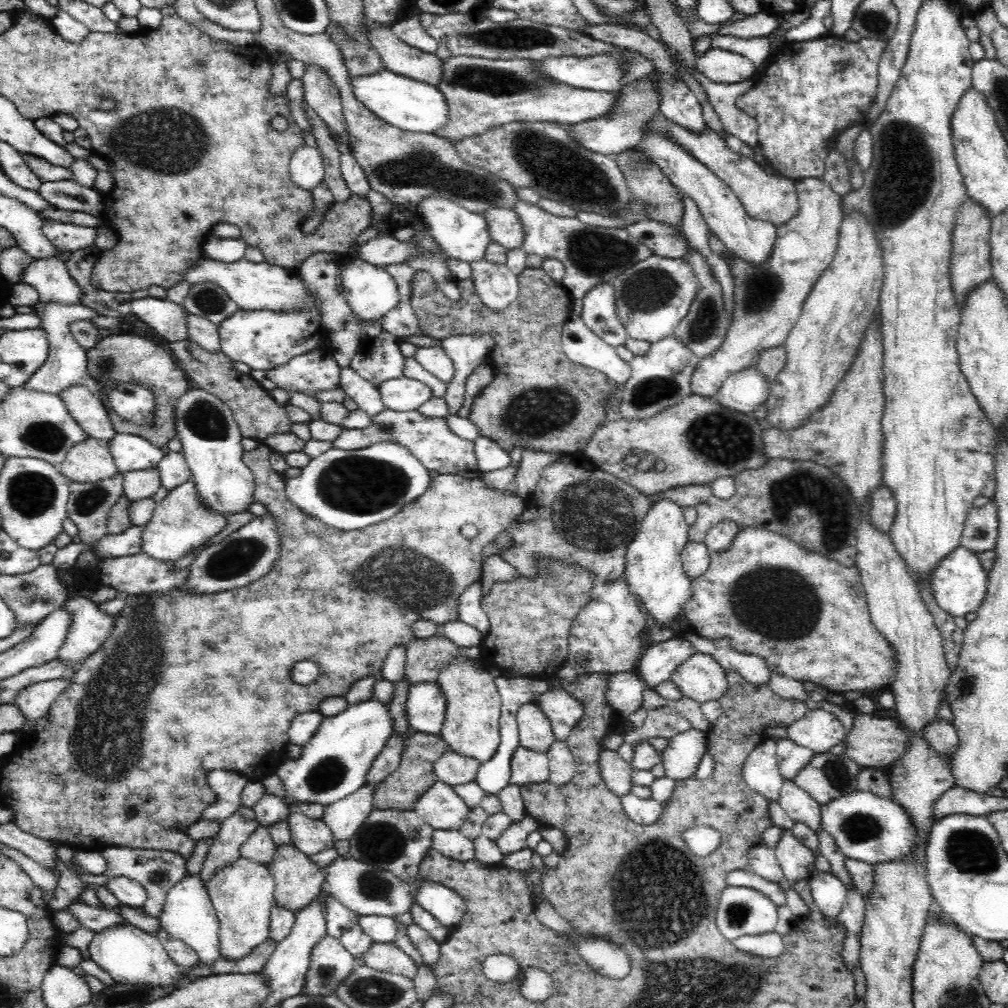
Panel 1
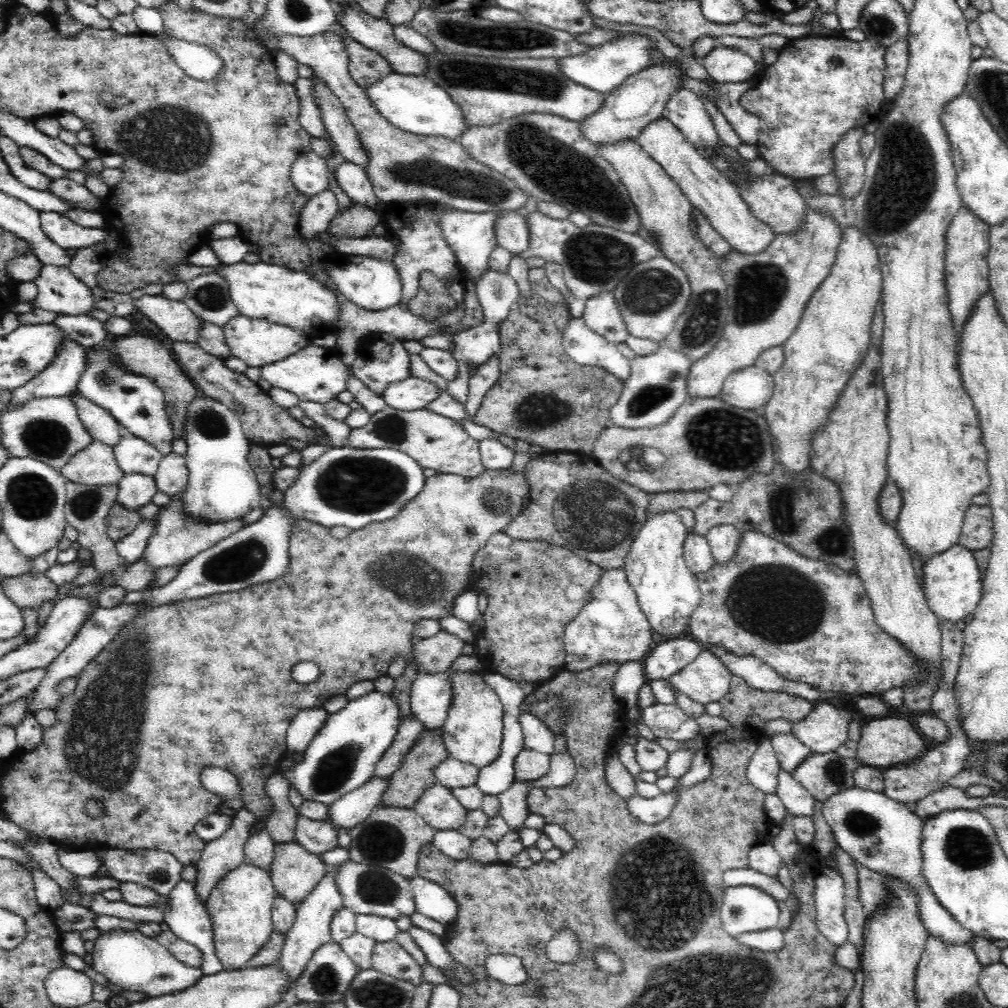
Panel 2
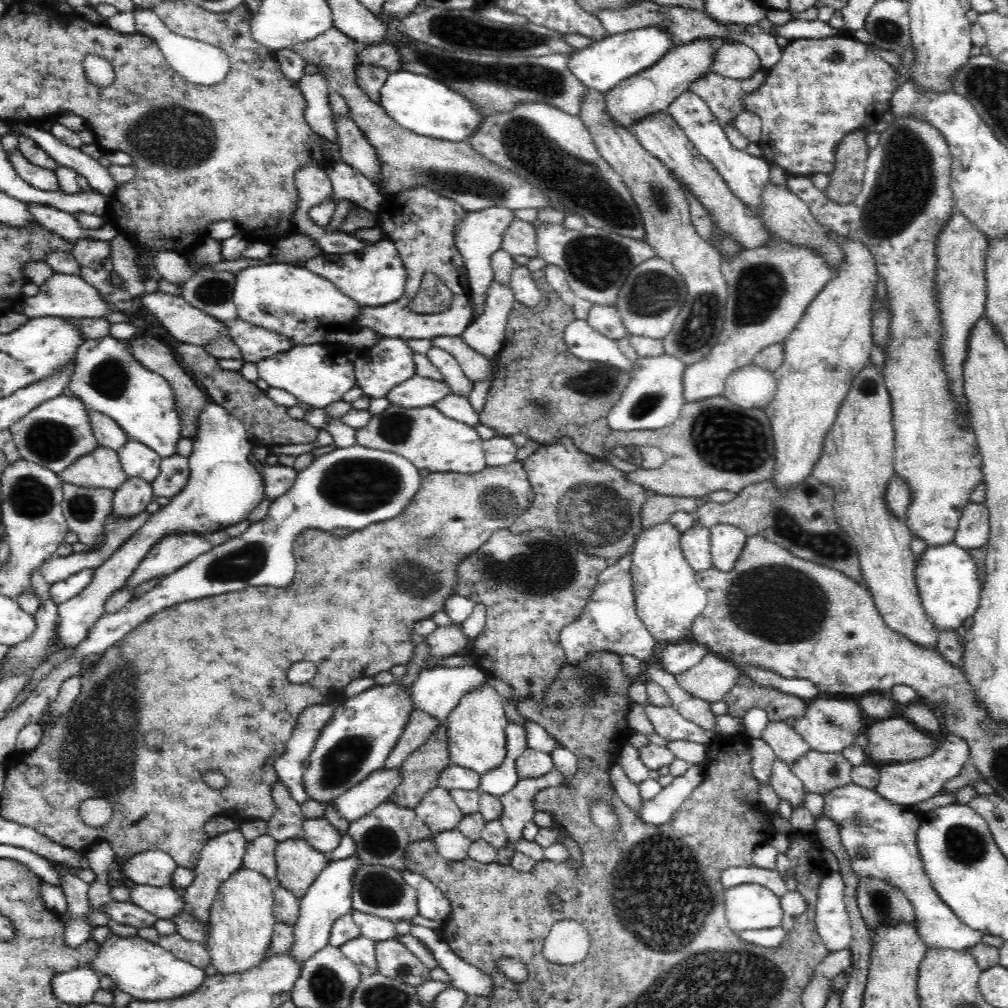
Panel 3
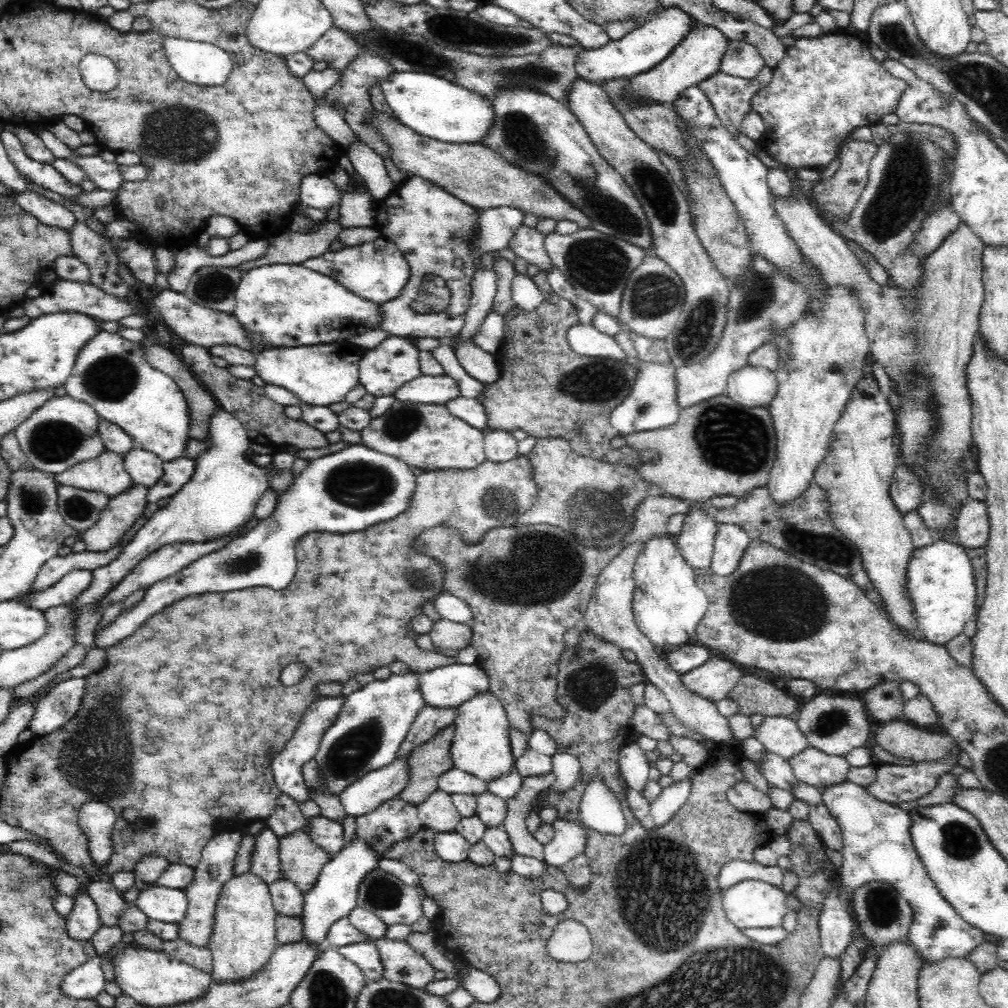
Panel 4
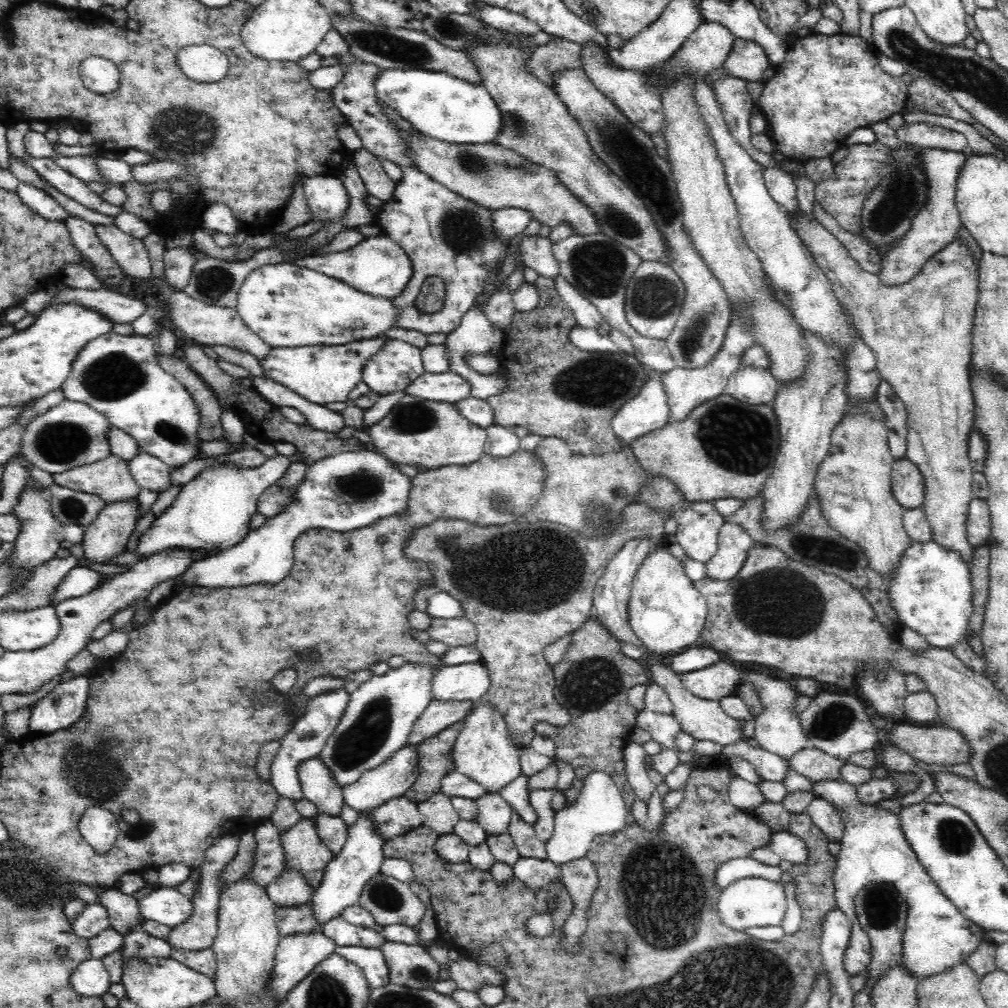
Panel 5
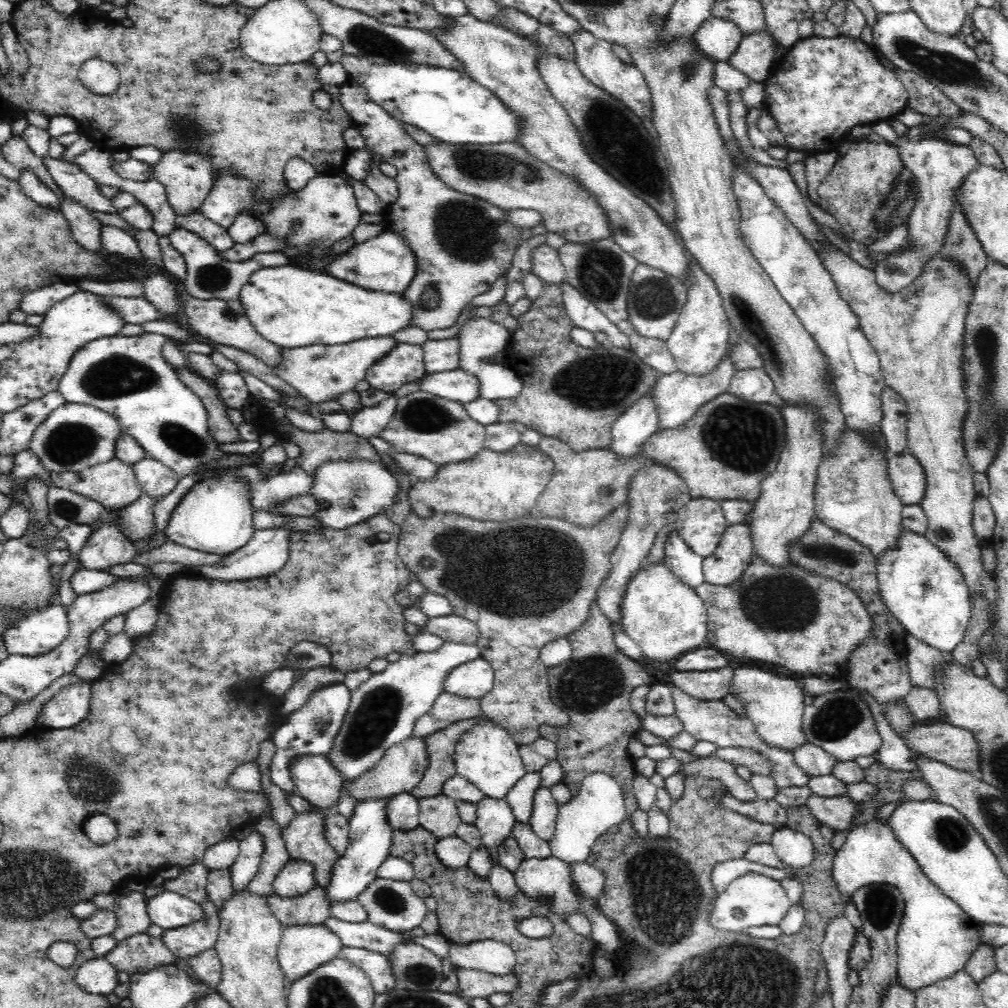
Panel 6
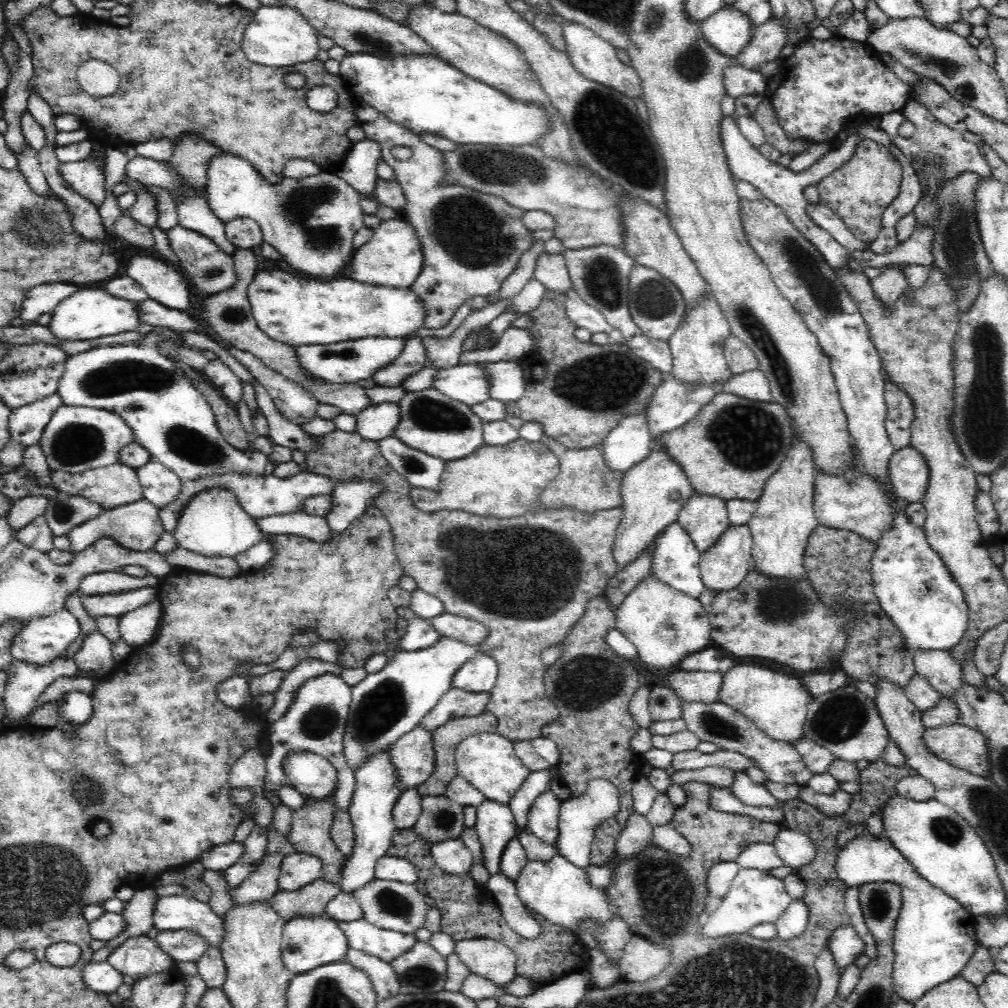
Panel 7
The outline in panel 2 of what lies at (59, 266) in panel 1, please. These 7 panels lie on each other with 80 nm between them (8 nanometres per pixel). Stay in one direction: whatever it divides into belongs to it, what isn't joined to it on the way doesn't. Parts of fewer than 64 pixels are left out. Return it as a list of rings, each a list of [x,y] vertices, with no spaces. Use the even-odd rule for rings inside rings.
[[[44,265],[35,280],[38,287],[34,300],[28,300],[33,309],[56,313],[59,316],[82,316],[96,310],[94,293],[68,267]]]

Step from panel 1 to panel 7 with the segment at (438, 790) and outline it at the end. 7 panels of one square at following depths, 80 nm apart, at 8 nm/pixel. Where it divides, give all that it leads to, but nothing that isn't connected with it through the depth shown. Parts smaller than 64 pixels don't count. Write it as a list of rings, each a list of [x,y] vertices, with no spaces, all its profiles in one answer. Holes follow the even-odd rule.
[[[445,795],[422,797],[422,812],[412,826],[416,837],[430,846],[448,839],[460,839],[465,827],[465,816],[460,804],[450,801]]]

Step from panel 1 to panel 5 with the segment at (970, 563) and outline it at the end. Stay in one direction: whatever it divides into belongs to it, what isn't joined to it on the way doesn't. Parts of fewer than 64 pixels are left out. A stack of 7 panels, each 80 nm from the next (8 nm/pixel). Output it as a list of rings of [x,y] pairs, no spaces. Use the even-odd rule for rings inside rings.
[[[909,540],[898,564],[890,570],[886,585],[889,605],[903,625],[914,630],[928,645],[953,650],[966,634],[972,614],[970,570],[958,552],[930,542]]]

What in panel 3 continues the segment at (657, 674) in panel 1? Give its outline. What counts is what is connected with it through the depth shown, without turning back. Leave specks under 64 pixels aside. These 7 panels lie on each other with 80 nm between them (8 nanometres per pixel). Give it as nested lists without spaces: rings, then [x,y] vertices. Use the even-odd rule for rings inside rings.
[[[669,643],[660,654],[659,664],[670,675],[678,676],[700,664],[709,652],[707,647],[698,643]]]

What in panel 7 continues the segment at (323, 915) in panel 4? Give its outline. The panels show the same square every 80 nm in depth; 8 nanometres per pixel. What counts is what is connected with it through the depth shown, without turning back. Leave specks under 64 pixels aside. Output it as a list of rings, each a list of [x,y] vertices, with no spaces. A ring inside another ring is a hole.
[[[388,744],[380,752],[366,756],[357,768],[354,768],[354,793],[350,802],[348,812],[351,815],[351,823],[354,829],[355,844],[353,852],[342,868],[338,880],[338,887],[341,892],[351,894],[354,890],[374,880],[374,864],[378,858],[386,854],[394,834],[395,824],[393,823],[392,811],[396,802],[403,794],[402,786],[399,784],[401,778],[397,778],[397,768],[393,766],[389,756],[389,750],[393,744]]]

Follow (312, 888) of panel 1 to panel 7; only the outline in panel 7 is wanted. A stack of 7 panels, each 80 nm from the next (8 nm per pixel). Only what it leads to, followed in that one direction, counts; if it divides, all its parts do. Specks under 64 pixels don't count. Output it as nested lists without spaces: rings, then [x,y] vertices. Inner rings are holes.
[[[336,792],[324,801],[305,798],[305,804],[301,808],[293,810],[293,820],[287,836],[287,840],[291,844],[291,850],[307,852],[307,854],[317,856],[322,864],[321,878],[327,880],[327,882],[335,883],[338,882],[347,860],[347,856],[340,852],[331,837],[332,821],[337,810]]]

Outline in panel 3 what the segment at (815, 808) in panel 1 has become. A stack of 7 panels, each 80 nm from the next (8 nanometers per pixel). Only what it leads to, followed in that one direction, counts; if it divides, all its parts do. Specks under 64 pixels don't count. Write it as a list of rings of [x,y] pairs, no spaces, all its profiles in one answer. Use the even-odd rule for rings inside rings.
[[[777,756],[772,762],[772,772],[770,772],[768,782],[770,787],[777,792],[777,796],[788,801],[792,808],[804,806],[806,791],[802,781],[792,772],[791,765],[786,764]]]

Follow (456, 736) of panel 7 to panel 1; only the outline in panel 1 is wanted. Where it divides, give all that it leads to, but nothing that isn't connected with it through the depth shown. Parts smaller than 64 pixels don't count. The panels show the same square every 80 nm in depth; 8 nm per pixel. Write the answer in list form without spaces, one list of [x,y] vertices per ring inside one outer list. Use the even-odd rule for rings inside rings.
[[[416,731],[403,748],[399,767],[378,783],[378,790],[374,792],[374,809],[413,810],[422,794],[436,782],[433,764],[447,749],[441,733],[426,735]]]

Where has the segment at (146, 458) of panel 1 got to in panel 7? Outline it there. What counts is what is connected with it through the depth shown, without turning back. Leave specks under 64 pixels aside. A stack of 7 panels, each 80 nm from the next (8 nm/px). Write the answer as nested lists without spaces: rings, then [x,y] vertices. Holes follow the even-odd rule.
[[[152,460],[135,471],[143,488],[143,498],[158,510],[167,507],[182,490],[180,477],[160,462]]]

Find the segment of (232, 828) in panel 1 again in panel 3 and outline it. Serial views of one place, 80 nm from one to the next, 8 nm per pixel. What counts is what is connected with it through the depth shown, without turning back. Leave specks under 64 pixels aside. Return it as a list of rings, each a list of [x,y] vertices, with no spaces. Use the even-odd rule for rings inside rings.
[[[236,828],[214,836],[201,850],[198,864],[193,868],[194,880],[183,890],[183,895],[190,913],[194,915],[194,919],[198,920],[198,923],[204,925],[206,931],[208,931],[211,904],[214,902],[222,883],[228,880],[231,874],[242,868],[247,843],[248,841],[244,839],[239,828]]]

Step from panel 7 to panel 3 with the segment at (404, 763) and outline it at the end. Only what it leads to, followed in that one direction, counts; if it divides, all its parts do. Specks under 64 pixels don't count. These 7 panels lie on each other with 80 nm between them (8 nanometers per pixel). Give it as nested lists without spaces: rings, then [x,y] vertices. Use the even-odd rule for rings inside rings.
[[[382,768],[366,776],[362,782],[355,784],[344,794],[334,800],[341,816],[352,822],[370,814],[372,810],[387,802],[401,783],[401,770]]]

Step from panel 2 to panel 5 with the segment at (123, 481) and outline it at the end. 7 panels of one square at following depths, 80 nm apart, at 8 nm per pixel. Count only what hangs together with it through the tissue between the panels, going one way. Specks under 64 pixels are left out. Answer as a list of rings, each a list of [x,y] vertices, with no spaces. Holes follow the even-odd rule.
[[[136,499],[107,504],[85,527],[81,546],[88,563],[108,564],[114,557],[128,551],[126,544],[138,516],[136,508]]]

